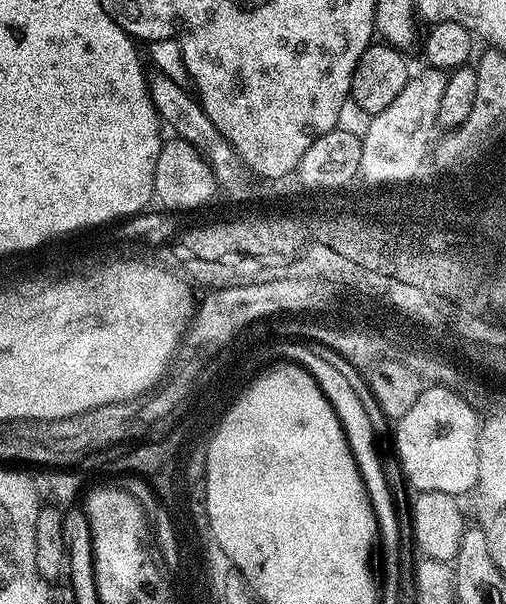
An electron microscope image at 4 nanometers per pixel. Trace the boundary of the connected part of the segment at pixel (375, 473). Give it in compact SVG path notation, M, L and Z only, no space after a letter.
M305 345L288 346L288 360L306 369L315 380L317 386L323 391L323 395L331 403L335 415L341 420L341 426L345 432L347 443L353 452L355 463L361 472L361 478L365 481L366 486L371 490L371 500L373 503L373 516L377 518L377 532L379 541L386 545L387 548L396 550L401 544L403 536L401 525L397 522L398 506L394 505L389 490L385 488L385 470L383 468L382 454L377 454L377 441L379 435L371 427L371 418L367 416L367 411L363 407L363 402L359 400L359 395L351 388L351 383L347 383L347 378L335 369L335 367L317 353L316 348L308 349Z

